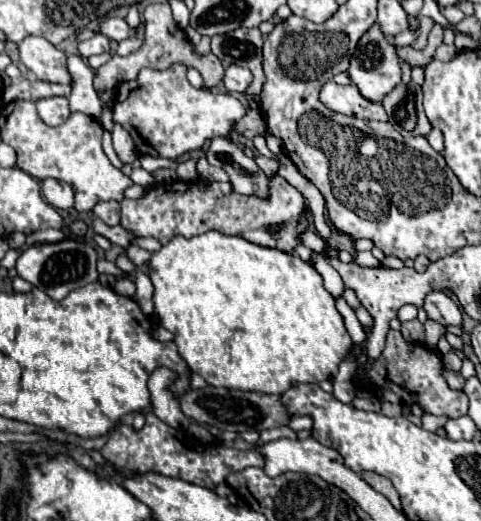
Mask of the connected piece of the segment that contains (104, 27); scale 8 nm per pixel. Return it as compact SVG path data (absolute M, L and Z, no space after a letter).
M119 17L105 19L99 25L99 31L105 33L107 37L111 37L113 41L123 41L123 39L129 39L129 37L137 37L141 33L139 27L131 27L125 19L119 19Z

